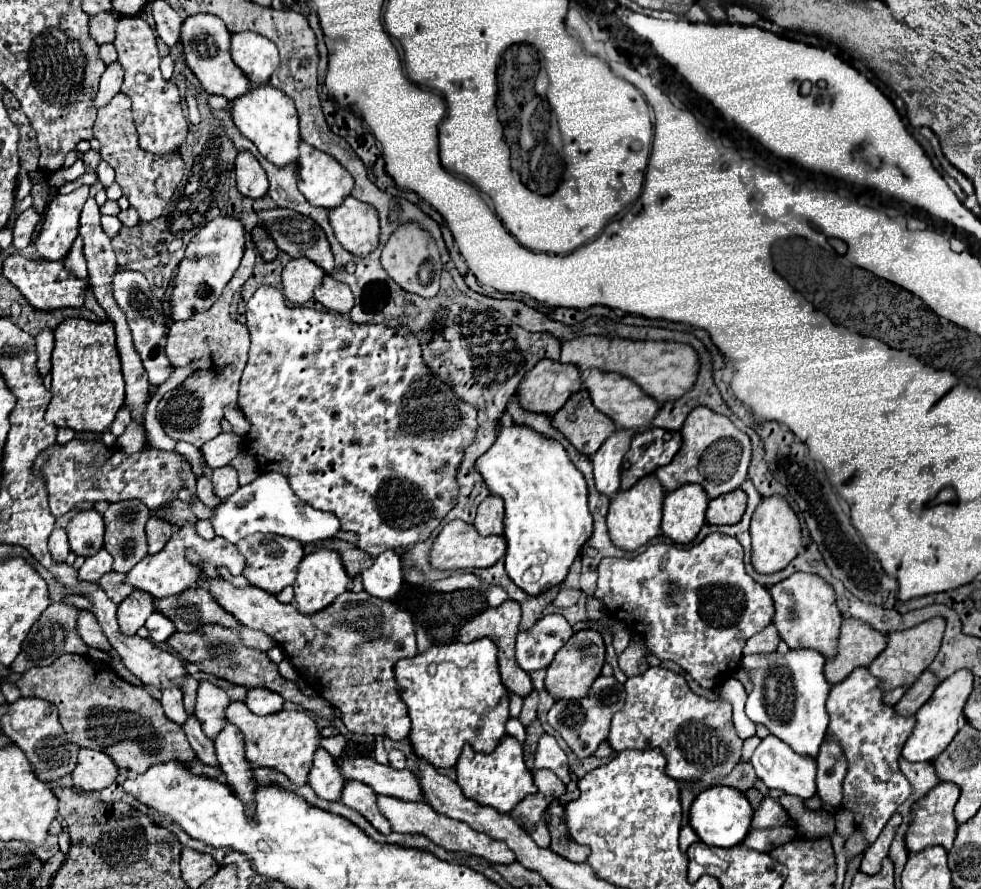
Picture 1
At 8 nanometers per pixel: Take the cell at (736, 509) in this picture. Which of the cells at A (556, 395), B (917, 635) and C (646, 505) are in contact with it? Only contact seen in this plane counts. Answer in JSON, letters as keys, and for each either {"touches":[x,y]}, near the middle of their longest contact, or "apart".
{"A":"apart","B":"apart","C":"apart"}

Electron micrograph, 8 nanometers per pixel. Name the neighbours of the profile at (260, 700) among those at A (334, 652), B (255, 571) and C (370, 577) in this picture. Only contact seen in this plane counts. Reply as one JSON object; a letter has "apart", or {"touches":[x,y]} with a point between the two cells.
{"A":"apart","B":"apart","C":"apart"}

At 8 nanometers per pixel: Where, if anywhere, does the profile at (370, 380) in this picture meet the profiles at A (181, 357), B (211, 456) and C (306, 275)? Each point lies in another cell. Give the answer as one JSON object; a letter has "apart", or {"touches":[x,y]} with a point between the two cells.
{"A":{"touches":[245,363]},"B":{"touches":[243,444]},"C":{"touches":[284,297]}}

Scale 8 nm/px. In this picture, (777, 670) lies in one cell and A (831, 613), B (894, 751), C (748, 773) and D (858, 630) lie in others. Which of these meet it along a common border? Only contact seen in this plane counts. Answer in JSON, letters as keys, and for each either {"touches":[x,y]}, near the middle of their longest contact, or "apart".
{"A":{"touches":[810,648]},"B":{"touches":[826,710]},"C":"apart","D":{"touches":[824,674]}}

